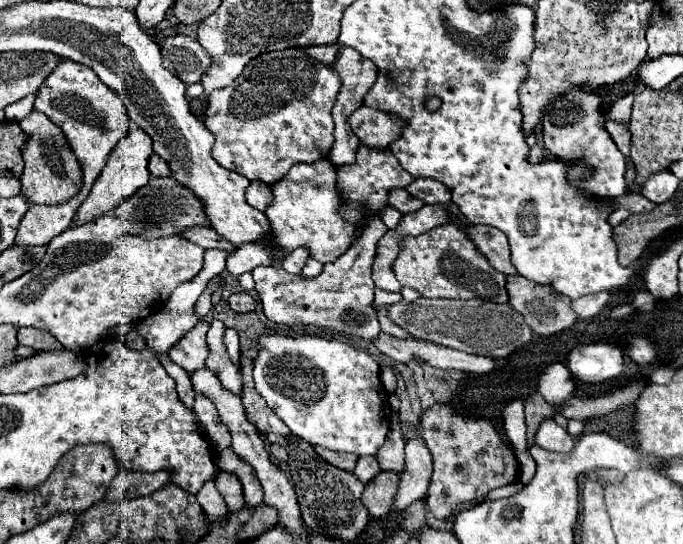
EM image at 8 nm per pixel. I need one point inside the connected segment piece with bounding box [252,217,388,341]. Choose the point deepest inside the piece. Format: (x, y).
(340, 298)

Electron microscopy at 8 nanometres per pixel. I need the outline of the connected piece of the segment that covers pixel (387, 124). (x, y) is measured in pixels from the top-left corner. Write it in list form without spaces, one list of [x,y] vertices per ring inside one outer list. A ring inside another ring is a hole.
[[[360,105],[348,119],[352,131],[358,135],[360,143],[372,145],[374,149],[384,149],[396,139],[402,137],[406,121],[400,117],[392,117],[392,113],[372,109],[368,105]]]

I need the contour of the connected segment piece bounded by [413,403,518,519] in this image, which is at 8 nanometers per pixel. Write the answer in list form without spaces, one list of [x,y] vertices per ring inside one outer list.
[[[440,403],[422,415],[419,425],[413,431],[420,431],[424,437],[428,437],[428,449],[434,457],[434,475],[426,497],[432,517],[444,519],[452,513],[456,503],[482,501],[488,491],[508,485],[516,479],[516,457],[502,443],[488,419],[462,417],[452,413],[448,405]]]

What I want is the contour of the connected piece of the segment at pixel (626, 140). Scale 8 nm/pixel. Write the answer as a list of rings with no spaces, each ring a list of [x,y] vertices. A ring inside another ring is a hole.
[[[606,121],[606,131],[614,137],[614,143],[624,153],[628,161],[628,169],[634,171],[634,163],[630,161],[630,131],[622,123],[616,123],[616,121]]]

